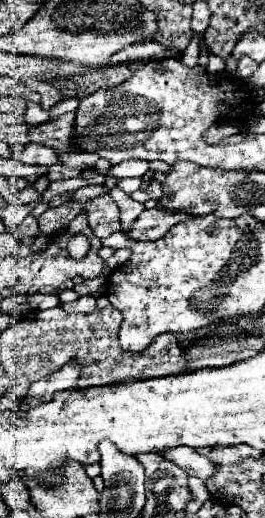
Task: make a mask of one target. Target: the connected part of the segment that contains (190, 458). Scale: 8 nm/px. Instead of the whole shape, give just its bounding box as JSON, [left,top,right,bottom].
[160,446,214,480]

